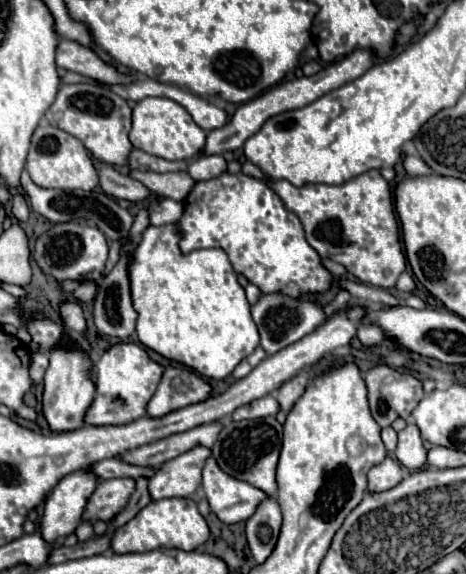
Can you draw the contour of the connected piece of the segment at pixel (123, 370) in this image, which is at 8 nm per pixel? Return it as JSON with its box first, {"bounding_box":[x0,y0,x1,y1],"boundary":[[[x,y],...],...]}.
{"bounding_box":[84,343,162,425],"boundary":[[[134,343],[112,345],[96,363],[96,395],[84,415],[86,425],[126,425],[146,413],[146,403],[156,391],[162,367],[154,363],[144,347]]]}

